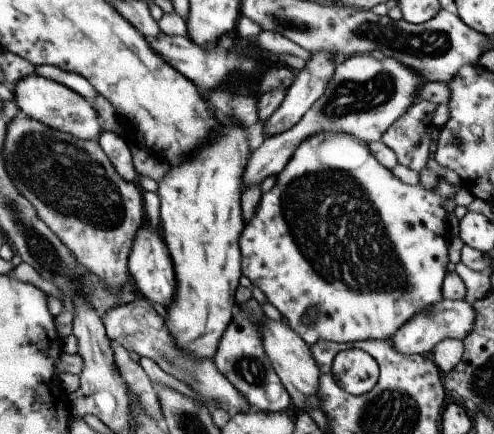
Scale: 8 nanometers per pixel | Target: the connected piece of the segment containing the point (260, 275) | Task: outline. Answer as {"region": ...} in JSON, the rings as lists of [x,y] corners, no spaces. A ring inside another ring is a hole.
{"region":[[[333,131],[316,132],[305,139],[298,146],[286,169],[277,176],[278,185],[270,193],[264,195],[254,219],[246,224],[242,232],[242,269],[244,275],[266,295],[270,303],[279,309],[289,326],[301,335],[306,343],[312,346],[322,340],[335,344],[356,343],[356,341],[366,341],[366,339],[390,340],[403,323],[407,323],[417,314],[416,312],[428,310],[442,300],[441,285],[448,263],[448,234],[445,223],[448,213],[444,210],[444,203],[456,195],[456,191],[462,188],[461,185],[451,185],[437,175],[438,179],[432,190],[420,183],[406,185],[394,177],[392,172],[373,156],[364,140],[348,135],[346,132]],[[312,305],[316,307],[316,313],[318,313],[316,323],[312,327],[306,327],[302,323],[302,317],[306,313],[306,307],[312,307]]]}

